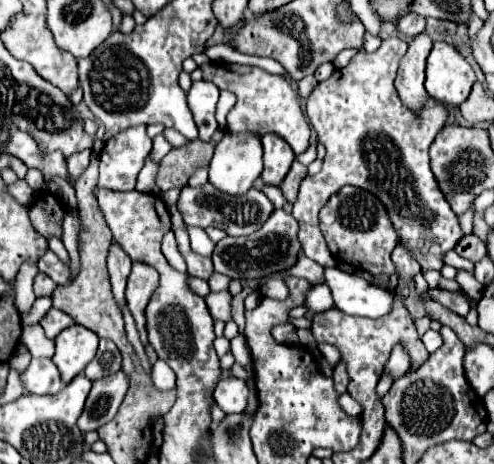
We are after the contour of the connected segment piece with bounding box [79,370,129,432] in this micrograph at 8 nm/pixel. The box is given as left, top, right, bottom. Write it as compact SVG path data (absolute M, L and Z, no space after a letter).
M123 370L109 374L101 380L95 380L89 398L85 402L85 410L79 418L79 430L91 432L111 422L127 394L127 388L129 388L129 376Z

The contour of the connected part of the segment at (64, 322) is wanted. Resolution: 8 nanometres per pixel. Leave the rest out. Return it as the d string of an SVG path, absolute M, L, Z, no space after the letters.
M51 308L51 310L43 316L43 320L41 320L39 324L43 326L45 336L53 340L53 338L63 330L63 328L73 326L73 324L75 324L75 320L73 320L69 314L65 314L65 312L57 310L57 308Z

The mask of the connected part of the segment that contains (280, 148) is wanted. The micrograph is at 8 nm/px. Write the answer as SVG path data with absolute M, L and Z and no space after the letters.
M271 134L263 136L261 144L263 144L263 162L265 162L261 180L269 186L279 186L287 176L291 162L295 160L295 154L291 152L291 148L287 148L285 140L279 140L277 136Z

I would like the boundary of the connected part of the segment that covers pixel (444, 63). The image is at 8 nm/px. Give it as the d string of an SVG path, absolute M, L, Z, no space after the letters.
M435 42L427 58L425 88L429 96L447 106L459 106L467 100L473 82L475 72L467 60L447 42Z

